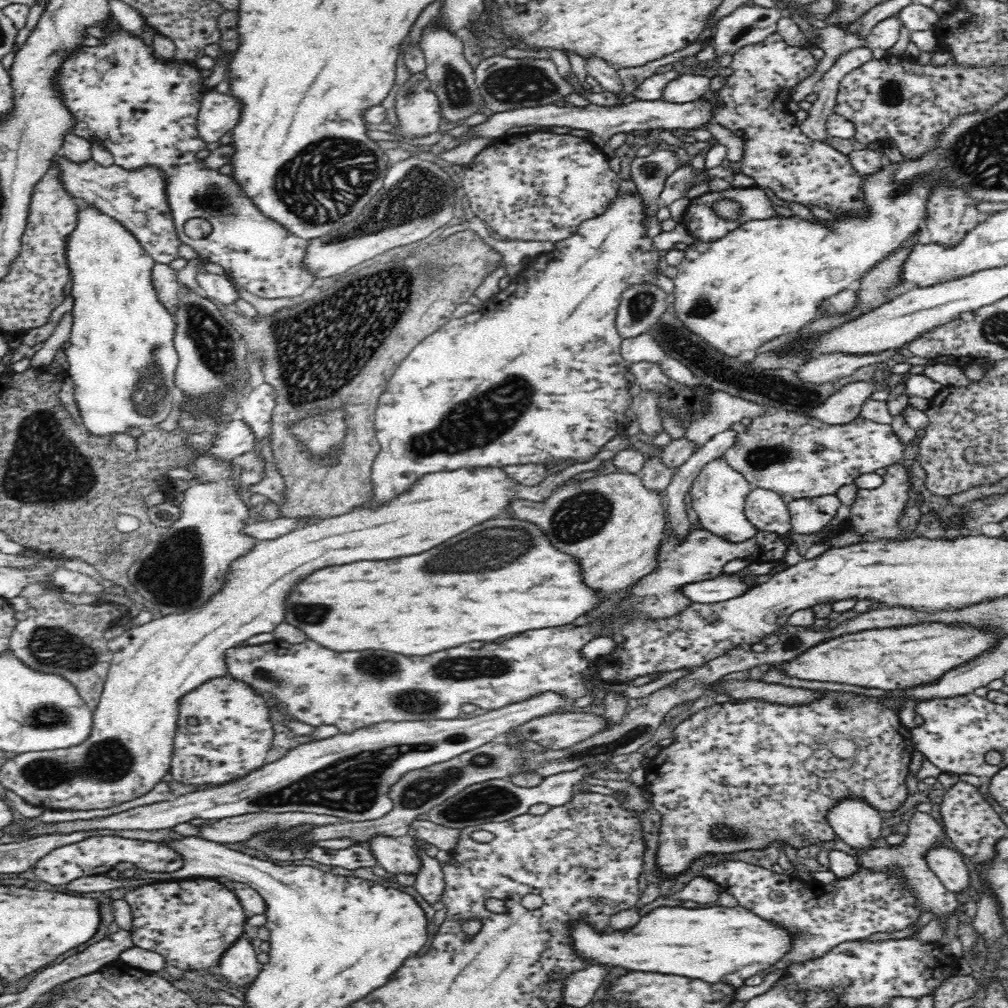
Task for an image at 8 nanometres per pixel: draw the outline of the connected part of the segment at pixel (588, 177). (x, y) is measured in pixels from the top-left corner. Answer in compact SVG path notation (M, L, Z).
M552 131L504 134L491 147L476 155L468 166L462 166L464 176L459 184L468 195L470 210L500 236L555 243L576 232L580 222L600 216L617 193L621 179L608 164L602 150L590 140L575 135Z

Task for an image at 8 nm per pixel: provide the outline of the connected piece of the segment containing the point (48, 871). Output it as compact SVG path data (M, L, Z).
M93 836L50 851L42 860L38 860L38 864L34 866L34 874L40 880L58 887L78 877L105 875L119 862L132 862L136 869L148 874L174 874L183 866L181 856L161 843L117 836Z

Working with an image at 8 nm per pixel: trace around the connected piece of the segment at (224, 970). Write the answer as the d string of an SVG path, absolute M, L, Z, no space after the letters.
M243 935L227 952L224 952L218 969L234 986L250 988L250 984L258 978L263 968L256 959L256 955L251 941Z

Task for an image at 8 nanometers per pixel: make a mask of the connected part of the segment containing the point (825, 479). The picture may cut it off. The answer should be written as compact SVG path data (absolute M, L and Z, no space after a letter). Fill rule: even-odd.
M766 407L763 413L751 418L746 432L738 433L721 457L723 463L741 474L752 488L773 490L785 500L800 500L838 494L840 488L854 484L862 474L897 464L906 446L891 424L878 424L860 416L852 424L838 426L814 415Z

